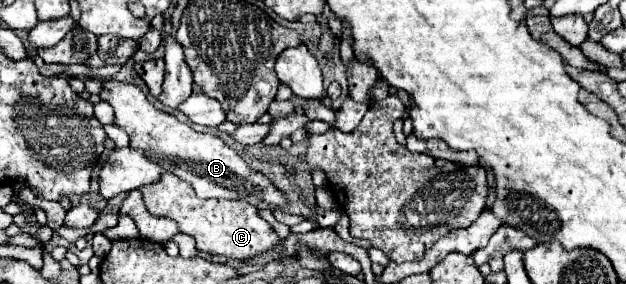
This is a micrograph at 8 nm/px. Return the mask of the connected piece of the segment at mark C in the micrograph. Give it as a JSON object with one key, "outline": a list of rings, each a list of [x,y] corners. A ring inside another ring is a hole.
{"outline":[[[164,170],[164,176],[160,176],[160,182],[148,184],[140,188],[144,204],[150,214],[154,216],[166,216],[174,220],[180,228],[180,232],[190,234],[196,238],[196,248],[200,252],[208,252],[214,256],[226,256],[234,260],[248,260],[254,256],[268,254],[280,246],[280,236],[274,232],[274,228],[258,216],[256,206],[252,206],[246,200],[202,200],[194,194],[192,186],[180,178],[176,178],[172,172]]]}

